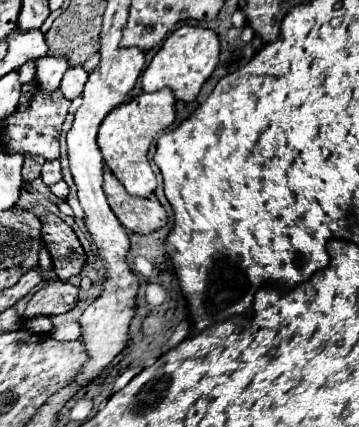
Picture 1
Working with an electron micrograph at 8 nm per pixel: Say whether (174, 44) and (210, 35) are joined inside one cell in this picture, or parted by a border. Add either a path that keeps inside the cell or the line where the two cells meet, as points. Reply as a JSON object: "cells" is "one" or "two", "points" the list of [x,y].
{"cells":"one","points":[[179,43]]}

